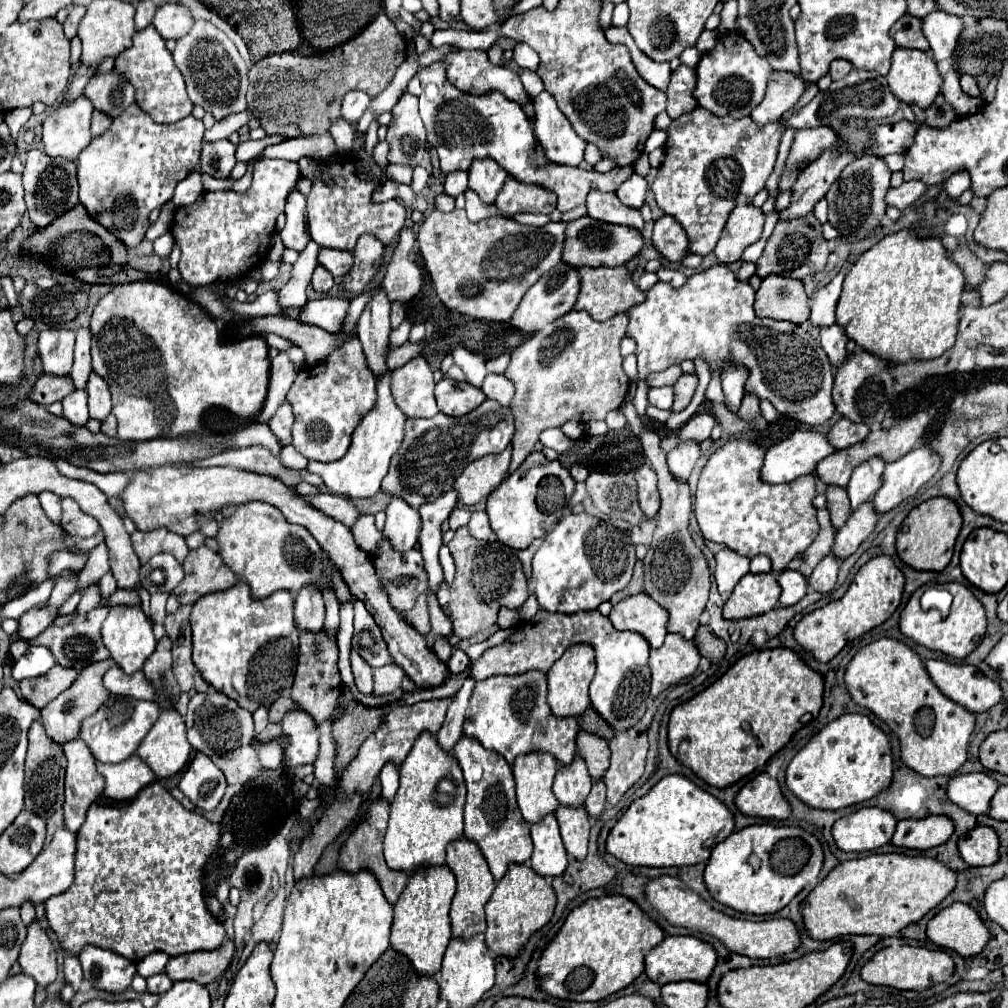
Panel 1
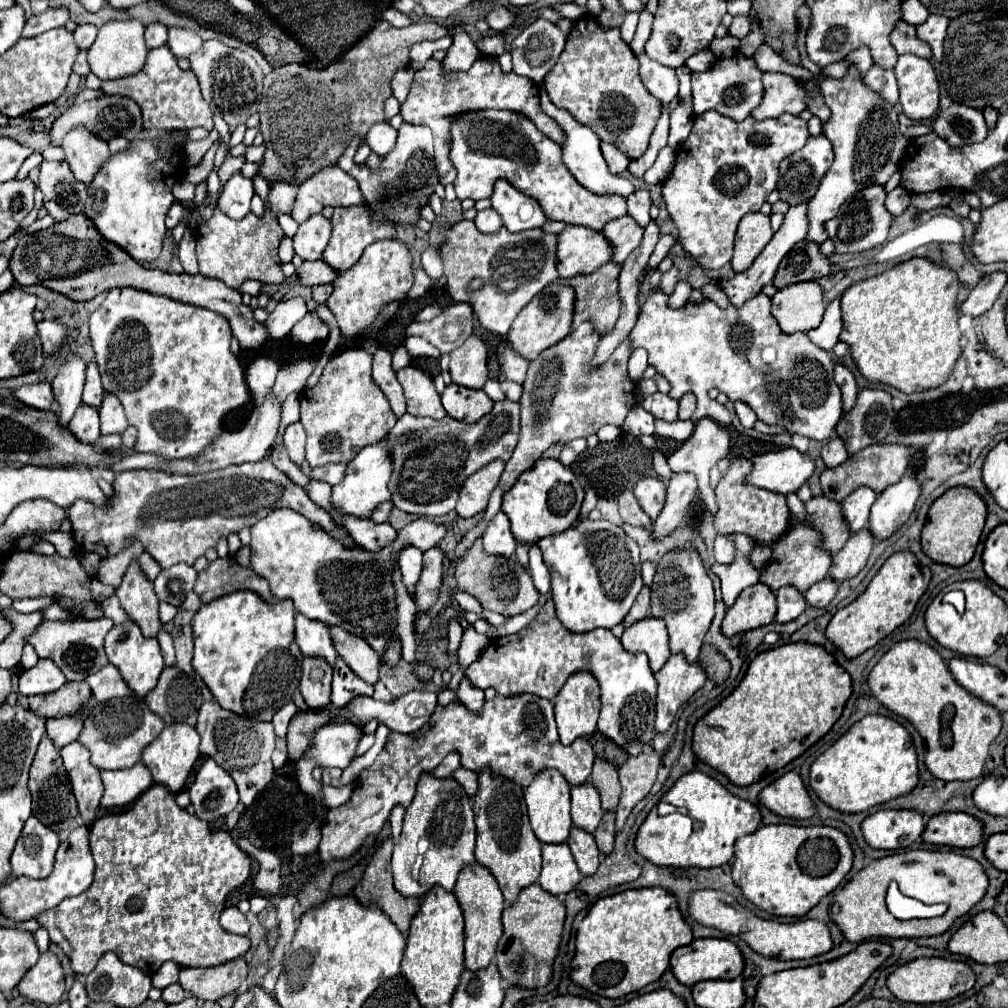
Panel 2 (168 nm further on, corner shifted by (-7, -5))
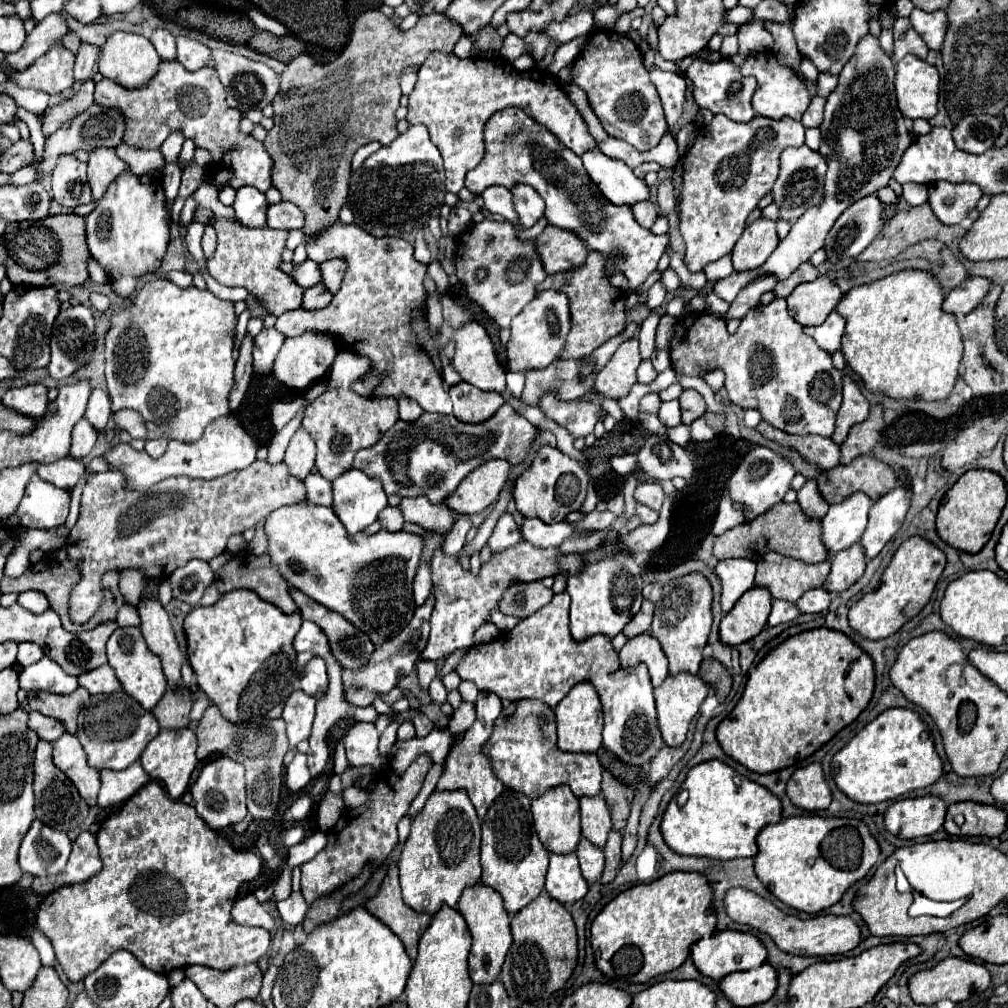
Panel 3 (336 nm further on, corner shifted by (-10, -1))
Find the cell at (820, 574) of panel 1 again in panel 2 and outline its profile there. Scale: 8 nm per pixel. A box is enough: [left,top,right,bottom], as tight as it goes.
[805,575,839,607]

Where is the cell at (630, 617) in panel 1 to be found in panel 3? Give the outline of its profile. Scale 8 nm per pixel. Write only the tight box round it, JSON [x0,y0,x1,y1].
[620,633,668,687]

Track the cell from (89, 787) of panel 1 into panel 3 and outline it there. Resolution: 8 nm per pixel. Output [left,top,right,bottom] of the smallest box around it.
[52,733,100,807]

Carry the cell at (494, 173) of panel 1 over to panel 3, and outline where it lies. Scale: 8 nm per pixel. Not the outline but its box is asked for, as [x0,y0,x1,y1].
[512,185,544,227]

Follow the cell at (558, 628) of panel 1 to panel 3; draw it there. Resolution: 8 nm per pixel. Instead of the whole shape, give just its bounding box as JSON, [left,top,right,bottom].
[454,591,664,767]

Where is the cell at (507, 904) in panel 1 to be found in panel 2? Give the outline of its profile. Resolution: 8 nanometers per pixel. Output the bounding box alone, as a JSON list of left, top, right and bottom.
[495,883,565,989]

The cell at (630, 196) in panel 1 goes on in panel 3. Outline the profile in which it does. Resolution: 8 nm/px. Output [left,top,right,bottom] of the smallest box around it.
[632,201,658,229]

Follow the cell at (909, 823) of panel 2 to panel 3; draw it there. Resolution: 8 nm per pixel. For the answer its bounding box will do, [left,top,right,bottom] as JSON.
[884,795,946,839]

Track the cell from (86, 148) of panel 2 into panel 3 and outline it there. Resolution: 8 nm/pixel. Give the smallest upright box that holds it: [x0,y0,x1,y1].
[88,149,128,201]

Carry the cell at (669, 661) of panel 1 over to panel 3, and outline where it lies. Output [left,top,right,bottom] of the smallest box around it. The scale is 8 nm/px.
[654,673,708,747]

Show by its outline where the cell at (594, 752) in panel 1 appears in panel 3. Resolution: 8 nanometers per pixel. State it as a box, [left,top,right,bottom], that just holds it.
[602,771,634,831]

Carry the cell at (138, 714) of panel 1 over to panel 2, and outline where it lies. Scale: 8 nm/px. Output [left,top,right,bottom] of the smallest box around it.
[79,695,165,769]

